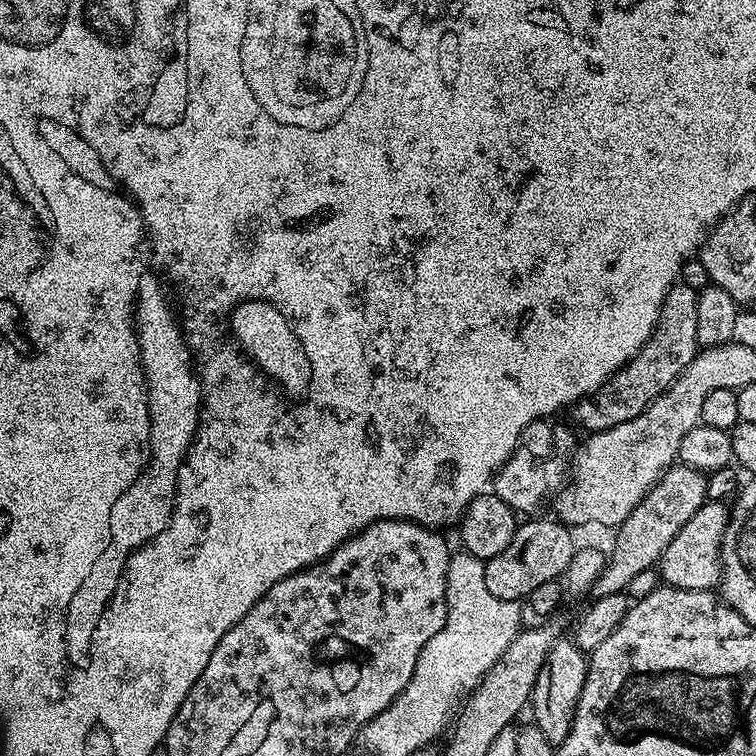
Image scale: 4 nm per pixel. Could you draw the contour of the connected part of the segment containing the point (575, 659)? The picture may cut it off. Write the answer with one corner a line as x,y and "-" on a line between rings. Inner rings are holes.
575,639
557,640
534,682
530,701
531,719
538,726
538,730
546,734
546,738
553,746
558,746
566,738
566,734
570,734
578,698
582,698
582,686
586,686
587,673
588,656
577,646

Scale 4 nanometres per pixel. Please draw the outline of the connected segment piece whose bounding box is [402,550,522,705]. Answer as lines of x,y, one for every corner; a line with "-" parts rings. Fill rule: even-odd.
463,550
457,552
457,556
455,553
448,561
448,577
446,578
448,617
442,630
438,630
438,634
434,634
434,638
430,638
430,642
426,642
426,646
414,666
414,674
410,678
412,688
416,688
416,684
436,684
436,696
428,696
428,692
405,692
402,690
404,704
449,705
463,701
472,689
479,686
482,677
492,669
494,662
498,662
498,658
502,658
502,654
510,646
510,642
514,642
516,635
522,631
521,605
514,600
494,598
494,594
490,594
490,590
486,590
484,561
476,556
471,556
469,552

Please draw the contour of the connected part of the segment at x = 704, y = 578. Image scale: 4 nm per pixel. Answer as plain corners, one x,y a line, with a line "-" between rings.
706,502
674,534
674,542
666,546
666,550
660,555
658,571
661,581
670,588
685,588
686,590
698,590
707,592
715,589
720,583
720,547
724,541
724,528
728,525
729,509
720,502

